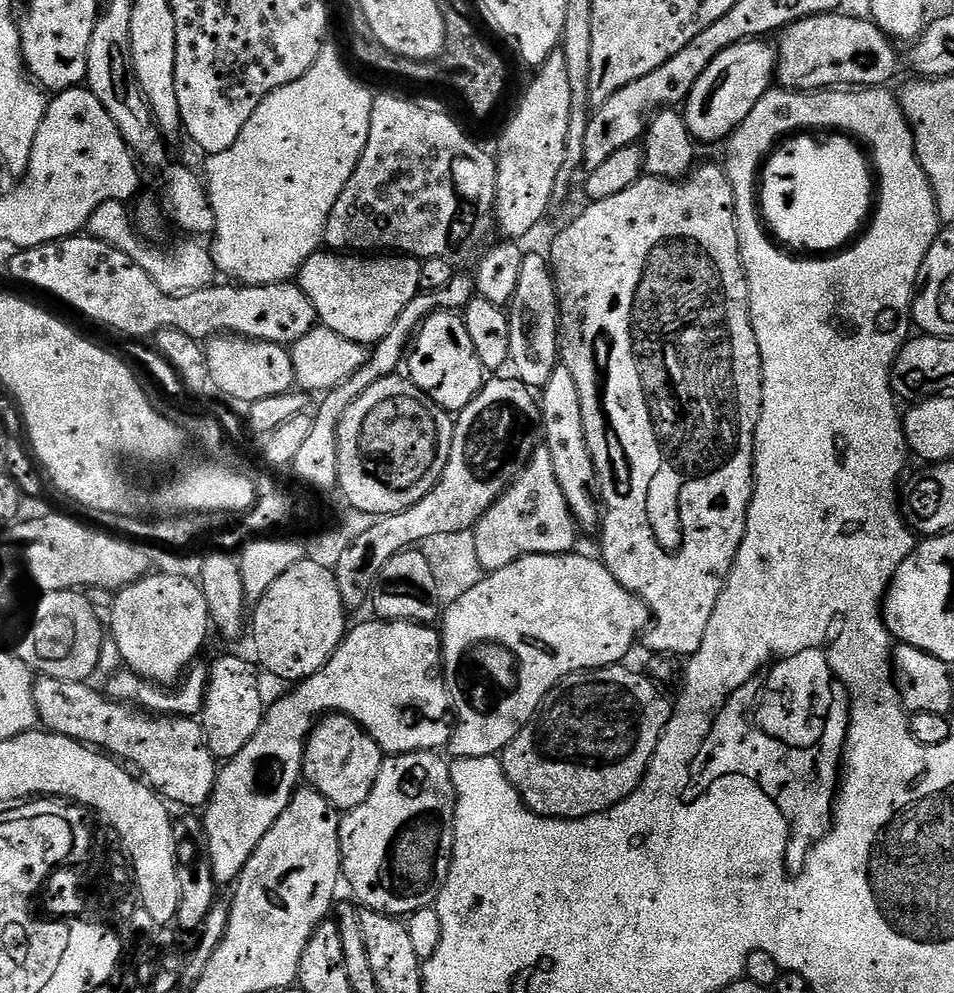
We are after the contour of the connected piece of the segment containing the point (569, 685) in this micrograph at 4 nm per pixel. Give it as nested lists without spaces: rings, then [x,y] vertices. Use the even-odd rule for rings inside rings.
[[[624,667],[593,668],[566,677],[553,692],[549,692],[547,698],[544,699],[544,705],[533,720],[504,749],[502,763],[506,778],[518,790],[518,794],[524,800],[524,805],[531,812],[537,812],[539,816],[549,816],[555,820],[577,820],[583,816],[593,816],[599,812],[605,812],[607,808],[613,808],[618,802],[625,800],[643,782],[644,775],[648,772],[648,764],[654,758],[654,750],[664,733],[664,727],[667,726],[668,720],[672,716],[673,705],[656,689],[658,684],[655,679],[649,678],[647,675],[644,677],[642,673]]]

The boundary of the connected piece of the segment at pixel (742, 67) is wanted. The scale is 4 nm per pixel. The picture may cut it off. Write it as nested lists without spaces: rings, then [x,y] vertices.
[[[763,39],[747,40],[730,46],[730,50],[722,50],[722,54],[706,66],[702,78],[694,82],[694,90],[690,90],[682,105],[682,115],[693,140],[701,145],[727,141],[732,131],[746,122],[746,114],[750,114],[773,87],[775,74],[775,47]]]

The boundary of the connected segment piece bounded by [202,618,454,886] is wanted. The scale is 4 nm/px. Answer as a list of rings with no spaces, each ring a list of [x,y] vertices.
[[[371,618],[357,628],[349,627],[344,640],[336,647],[336,653],[312,676],[299,681],[293,692],[271,701],[265,711],[258,734],[238,750],[232,759],[219,769],[212,796],[202,812],[210,866],[214,870],[214,882],[218,886],[235,885],[239,880],[250,854],[258,850],[258,842],[266,838],[266,830],[278,822],[278,814],[286,810],[290,798],[298,791],[304,771],[304,746],[317,720],[325,714],[348,716],[366,730],[370,738],[388,756],[407,752],[431,752],[440,750],[452,739],[454,731],[450,723],[452,697],[448,694],[448,681],[444,678],[444,654],[440,632],[415,620],[382,620]]]

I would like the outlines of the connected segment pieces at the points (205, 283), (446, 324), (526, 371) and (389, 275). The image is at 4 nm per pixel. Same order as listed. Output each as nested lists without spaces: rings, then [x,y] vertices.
[[[116,200],[107,201],[100,205],[92,215],[88,225],[89,235],[95,237],[96,240],[114,245],[118,250],[122,250],[122,252],[130,257],[136,265],[141,266],[142,270],[145,270],[146,273],[150,274],[151,280],[154,281],[158,288],[167,296],[183,295],[185,292],[194,292],[198,289],[209,288],[217,281],[218,273],[216,270],[216,263],[213,262],[211,251],[205,245],[204,247],[200,245],[203,243],[196,240],[185,240],[186,242],[182,242],[166,251],[163,251],[152,244],[146,246],[136,234],[134,224],[127,208],[128,206],[125,203]]]
[[[435,312],[426,317],[416,333],[406,356],[407,379],[422,390],[442,410],[458,414],[481,392],[486,383],[486,370],[478,362],[474,342],[466,331],[460,312]]]
[[[529,251],[525,255],[522,262],[522,274],[518,274],[518,286],[516,293],[512,296],[512,303],[507,305],[508,325],[510,326],[510,354],[508,355],[510,361],[510,368],[513,368],[515,379],[521,380],[527,388],[533,390],[542,390],[547,383],[550,382],[550,376],[554,374],[554,370],[558,365],[558,345],[560,343],[560,303],[556,300],[556,281],[552,278],[552,269],[550,267],[550,260],[547,255],[539,256],[536,252]]]
[[[321,250],[313,254],[305,264],[300,267],[298,273],[298,283],[301,290],[306,294],[306,298],[310,298],[310,302],[314,302],[314,310],[316,311],[316,319],[323,327],[340,334],[342,338],[349,339],[352,343],[358,343],[363,346],[375,346],[379,344],[382,338],[386,338],[386,334],[390,334],[390,326],[394,326],[394,322],[398,322],[398,314],[402,314],[402,310],[406,310],[406,305],[411,300],[421,295],[420,286],[420,265],[421,261],[414,256],[405,256],[403,254],[337,254],[331,250]]]

